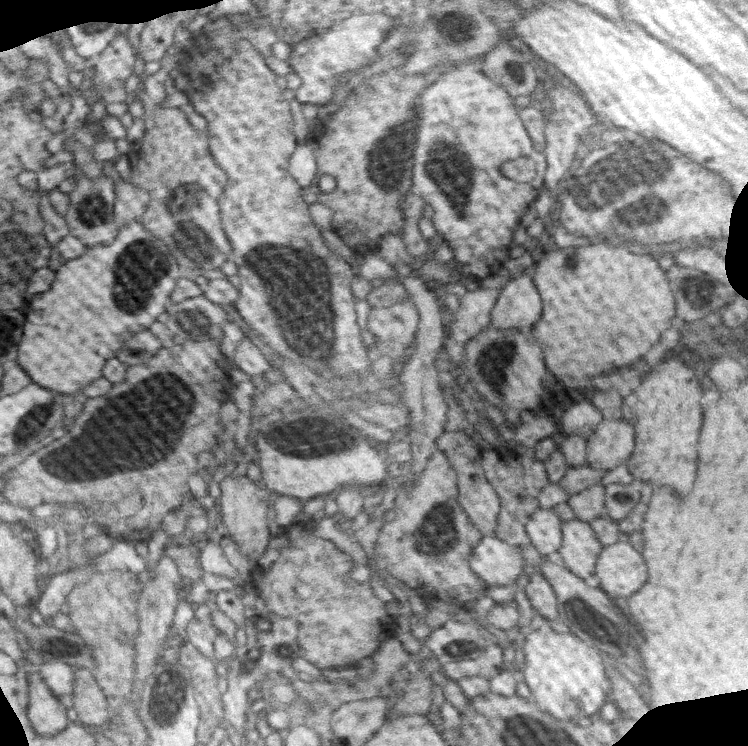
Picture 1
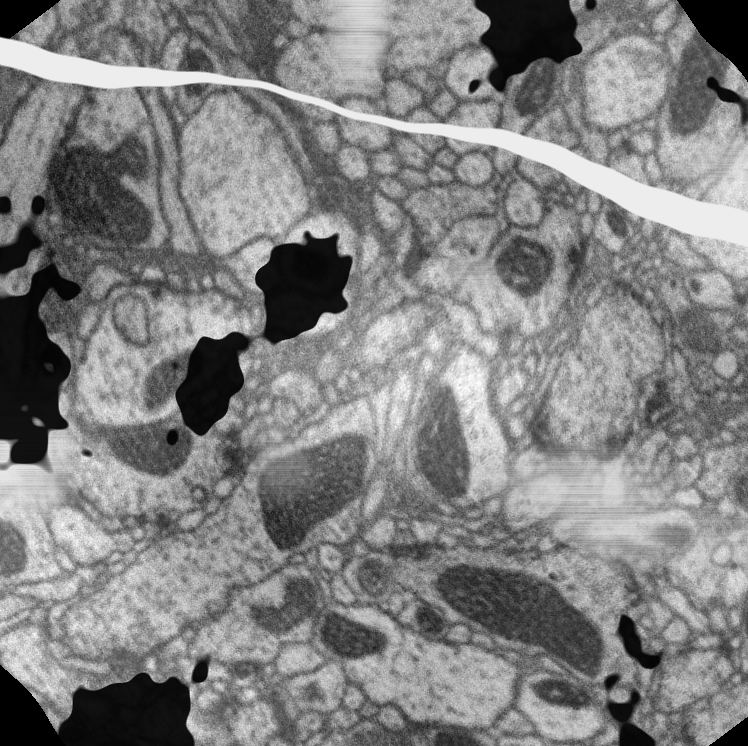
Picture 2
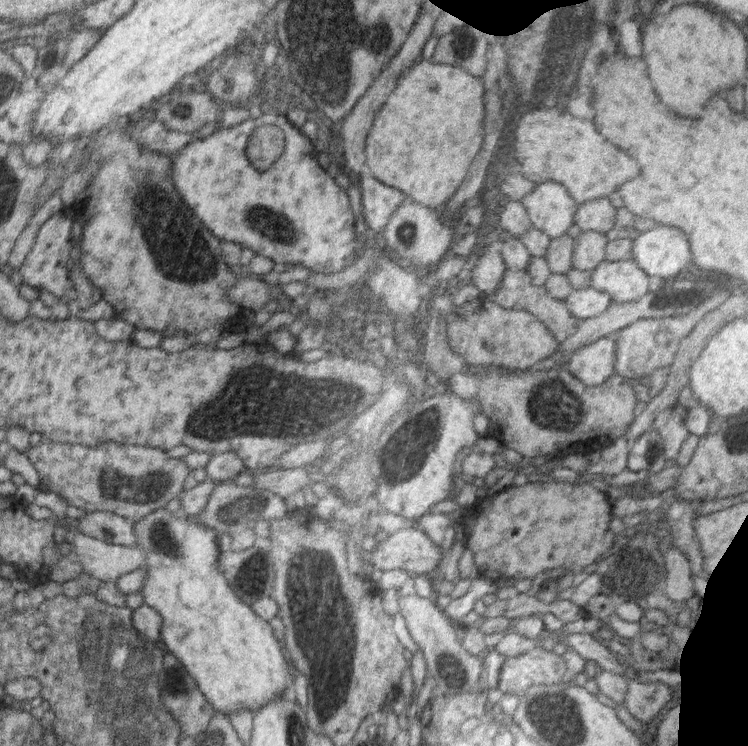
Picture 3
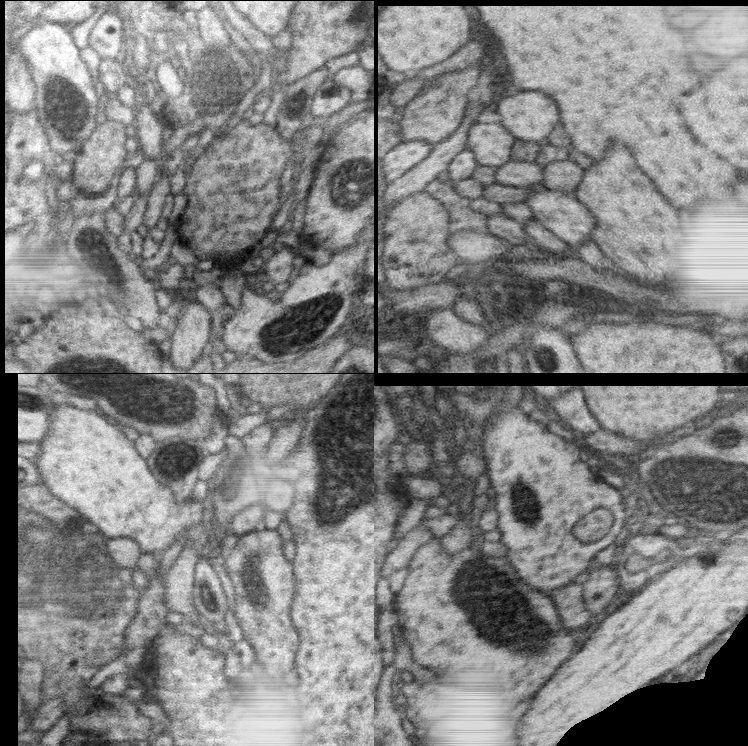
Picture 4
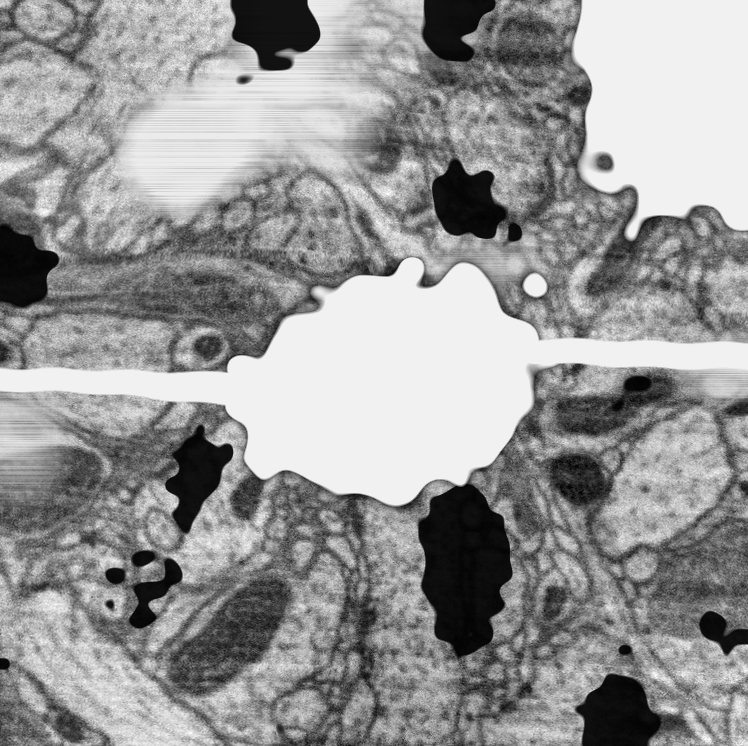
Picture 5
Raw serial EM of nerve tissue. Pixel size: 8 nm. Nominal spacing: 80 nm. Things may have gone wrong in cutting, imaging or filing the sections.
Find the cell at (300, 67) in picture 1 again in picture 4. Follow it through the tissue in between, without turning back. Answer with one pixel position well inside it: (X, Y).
(425, 704)

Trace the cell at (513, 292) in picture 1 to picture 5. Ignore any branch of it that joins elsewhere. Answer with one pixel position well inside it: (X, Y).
(185, 410)

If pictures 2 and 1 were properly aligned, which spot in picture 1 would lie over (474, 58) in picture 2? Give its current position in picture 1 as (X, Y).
(632, 577)

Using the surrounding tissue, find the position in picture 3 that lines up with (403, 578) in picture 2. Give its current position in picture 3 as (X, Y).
(270, 529)

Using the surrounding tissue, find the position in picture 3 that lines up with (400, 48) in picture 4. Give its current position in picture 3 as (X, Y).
(716, 392)

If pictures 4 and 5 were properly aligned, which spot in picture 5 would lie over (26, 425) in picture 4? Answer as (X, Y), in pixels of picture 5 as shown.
(733, 437)

